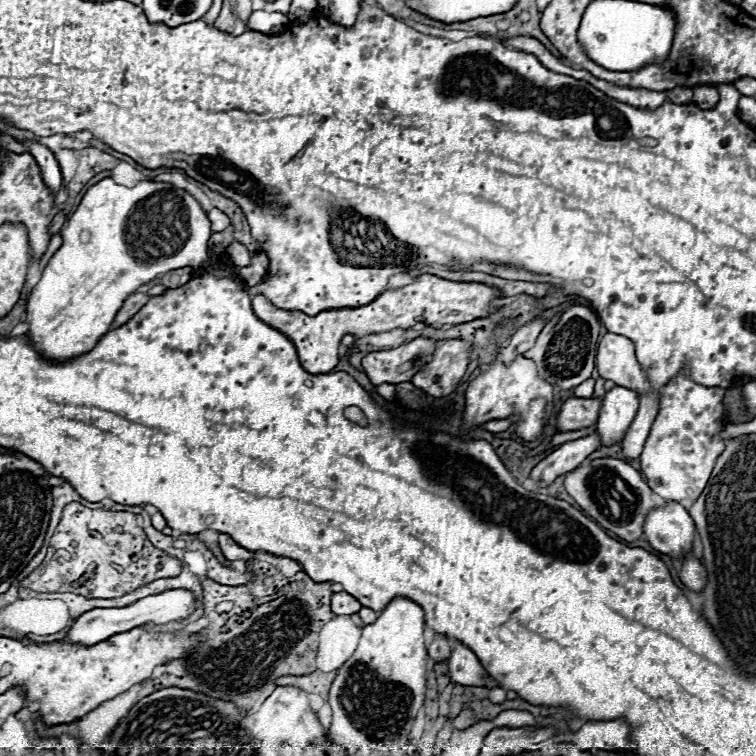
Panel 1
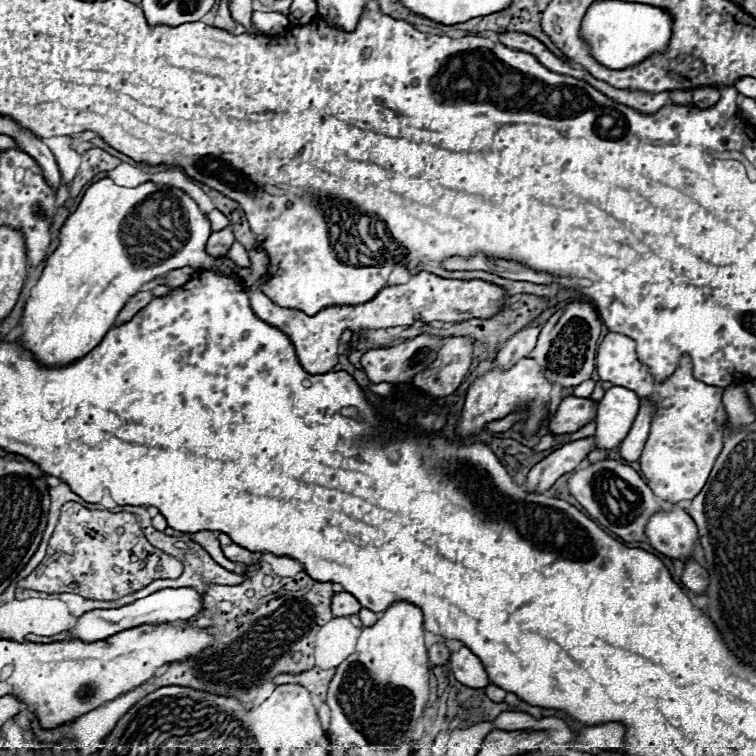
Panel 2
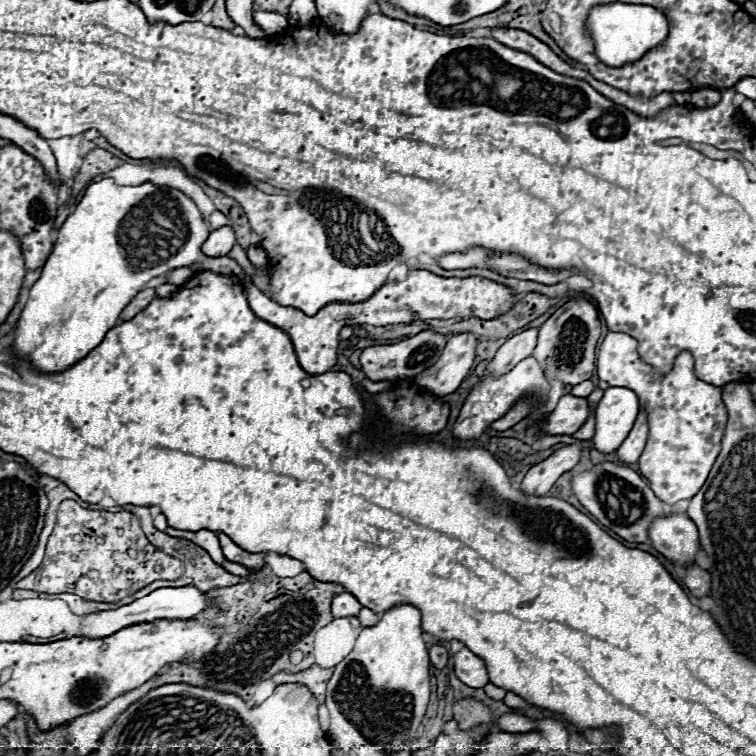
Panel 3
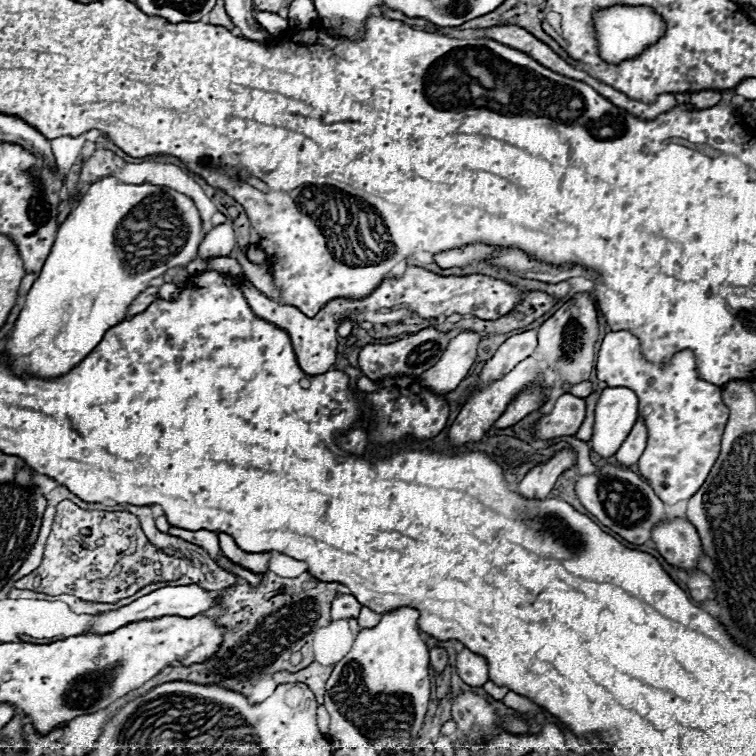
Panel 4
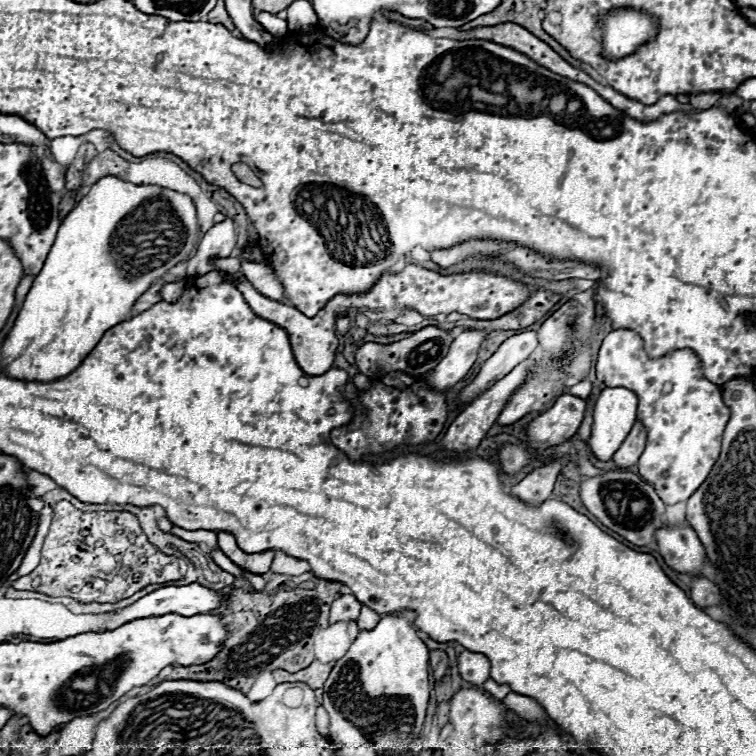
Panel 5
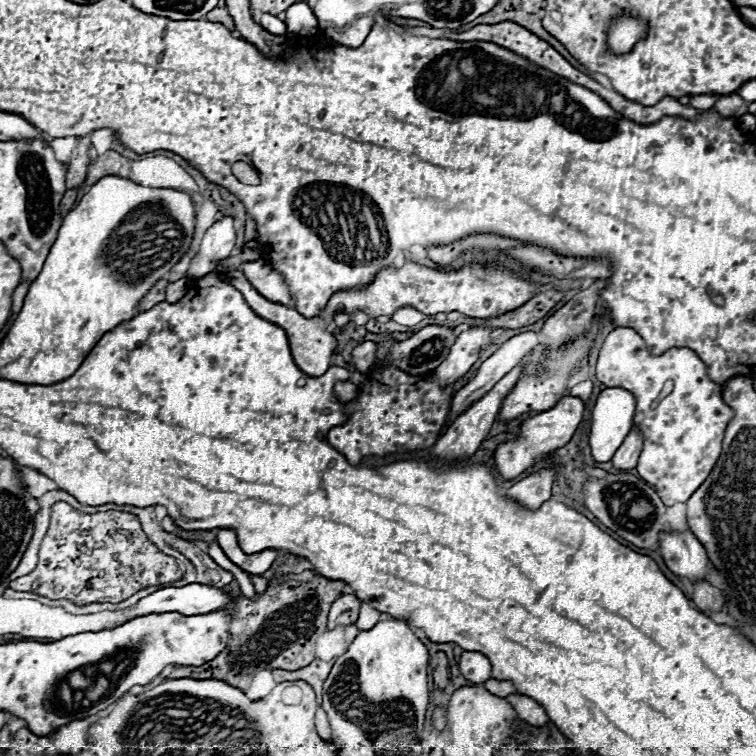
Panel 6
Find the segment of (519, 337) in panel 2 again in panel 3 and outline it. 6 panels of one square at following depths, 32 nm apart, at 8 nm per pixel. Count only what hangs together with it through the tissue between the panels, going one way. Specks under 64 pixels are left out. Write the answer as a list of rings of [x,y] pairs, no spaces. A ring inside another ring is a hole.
[[[528,328],[522,330],[520,334],[514,334],[512,338],[508,338],[500,350],[496,352],[494,360],[488,364],[486,374],[500,374],[500,372],[508,372],[512,370],[520,360],[528,358],[532,354],[532,350],[536,348],[536,336],[538,336],[538,328]]]

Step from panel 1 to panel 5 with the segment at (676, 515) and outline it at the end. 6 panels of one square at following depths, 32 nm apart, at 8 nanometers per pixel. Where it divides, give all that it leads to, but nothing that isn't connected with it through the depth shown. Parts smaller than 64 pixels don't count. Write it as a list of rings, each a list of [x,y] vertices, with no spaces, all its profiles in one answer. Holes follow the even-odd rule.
[[[690,524],[664,526],[658,528],[654,536],[656,536],[658,552],[662,554],[662,558],[670,568],[690,576],[702,572],[706,552]]]

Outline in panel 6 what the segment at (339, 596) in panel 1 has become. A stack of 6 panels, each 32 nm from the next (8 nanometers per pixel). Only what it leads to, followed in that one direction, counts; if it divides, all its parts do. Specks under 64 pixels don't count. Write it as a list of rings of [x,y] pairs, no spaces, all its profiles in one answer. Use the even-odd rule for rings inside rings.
[[[354,594],[340,596],[332,604],[328,628],[332,628],[332,624],[346,624],[346,626],[348,624],[354,624],[358,620],[358,610],[360,610],[360,600],[356,600]]]

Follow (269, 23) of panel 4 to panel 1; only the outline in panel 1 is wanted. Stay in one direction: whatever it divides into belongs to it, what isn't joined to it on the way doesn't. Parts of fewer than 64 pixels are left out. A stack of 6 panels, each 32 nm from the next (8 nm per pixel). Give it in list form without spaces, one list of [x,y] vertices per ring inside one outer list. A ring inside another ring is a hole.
[[[256,10],[252,12],[252,16],[248,18],[248,30],[256,30],[256,32],[268,32],[268,34],[276,34],[276,32],[284,32],[284,28],[288,26],[288,16],[280,14],[280,12],[268,12],[268,10]]]

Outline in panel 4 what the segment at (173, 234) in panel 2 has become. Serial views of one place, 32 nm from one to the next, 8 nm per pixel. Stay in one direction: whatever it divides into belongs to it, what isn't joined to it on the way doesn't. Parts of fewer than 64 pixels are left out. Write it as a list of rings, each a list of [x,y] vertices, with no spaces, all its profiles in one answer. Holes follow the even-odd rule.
[[[108,176],[94,182],[82,196],[78,206],[58,228],[52,252],[28,292],[26,304],[16,320],[12,340],[6,344],[6,354],[12,372],[28,372],[32,376],[60,376],[74,368],[96,348],[108,328],[124,320],[128,304],[148,286],[156,276],[170,268],[186,266],[198,258],[198,246],[206,232],[194,202],[172,188],[154,184],[120,184]],[[230,257],[208,258],[206,260],[210,270],[215,270],[230,276],[238,276],[242,272],[242,268],[236,259]]]

